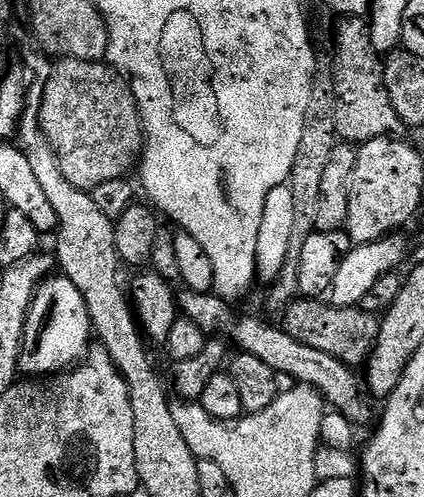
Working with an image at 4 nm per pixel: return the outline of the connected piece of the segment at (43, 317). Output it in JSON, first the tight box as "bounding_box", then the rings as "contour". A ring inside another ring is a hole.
{"bounding_box":[17,275,93,379],"contour":[[[52,275],[46,278],[35,290],[31,310],[27,313],[23,343],[17,354],[18,364],[35,365],[30,373],[35,379],[62,373],[78,365],[87,356],[92,344],[90,341],[93,341],[93,330],[81,291],[73,287],[68,277]],[[43,365],[47,365],[47,369]]]}

